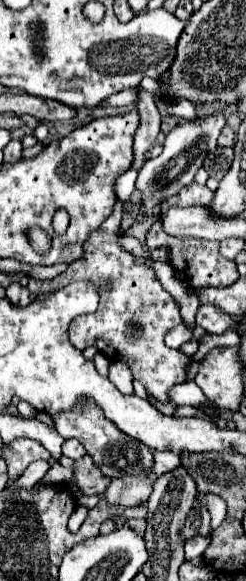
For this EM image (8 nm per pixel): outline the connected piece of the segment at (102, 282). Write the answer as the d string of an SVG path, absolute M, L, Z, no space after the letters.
M116 201L112 215L90 235L84 243L82 259L68 265L68 269L52 281L30 279L28 289L38 295L42 291L59 290L79 279L88 279L100 291L100 309L92 315L76 317L70 323L70 343L76 349L96 347L108 359L118 359L126 363L132 375L162 403L168 403L168 389L186 379L188 355L178 349L168 349L164 345L164 335L174 325L182 323L180 307L168 291L162 289L150 265L144 257L134 257L132 253L120 249L118 229L122 221L122 203Z

